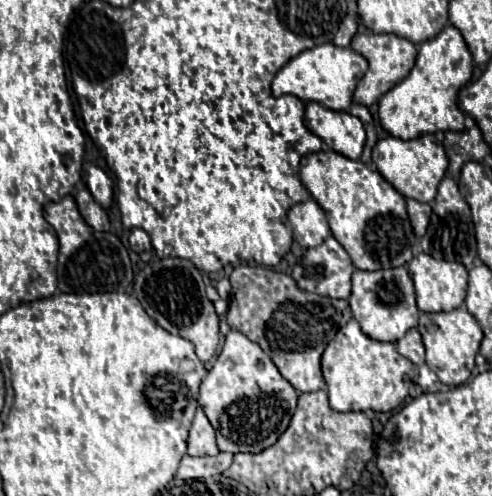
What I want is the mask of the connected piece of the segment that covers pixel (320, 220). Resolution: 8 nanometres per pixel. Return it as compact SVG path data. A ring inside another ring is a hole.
M315 200L295 204L287 216L293 226L293 236L303 248L315 248L331 236L325 212Z

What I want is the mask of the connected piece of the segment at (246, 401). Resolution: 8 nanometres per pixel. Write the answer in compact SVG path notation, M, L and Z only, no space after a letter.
M231 330L225 336L223 350L215 366L201 382L199 406L209 416L217 432L217 446L221 452L263 452L273 446L287 430L295 410L299 392L281 376L269 354L257 342L251 342L243 332Z

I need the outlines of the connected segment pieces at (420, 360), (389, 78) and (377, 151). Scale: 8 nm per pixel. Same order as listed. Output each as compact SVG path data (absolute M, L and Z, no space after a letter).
M411 328L399 342L397 342L397 352L405 358L409 358L413 364L423 366L425 364L425 346L423 338L417 328Z
M375 32L357 34L351 40L351 48L355 52L363 54L367 58L367 62L369 62L369 70L359 80L357 90L355 90L355 102L359 102L363 106L371 106L385 92L389 92L395 84L405 80L405 76L411 72L411 68L415 64L415 58L417 58L415 44L411 40L407 40L407 38L403 38L403 36L397 36L397 34L375 34Z
M423 134L415 140L401 140L395 136L387 136L379 140L373 148L373 162L377 164L379 174L397 188L405 198L431 202L437 194L439 182L445 178L447 172L447 154L441 140L435 134Z

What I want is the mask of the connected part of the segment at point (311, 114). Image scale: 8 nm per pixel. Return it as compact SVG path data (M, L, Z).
M307 104L305 126L317 134L331 150L359 160L365 146L365 128L349 112L333 112L321 104Z

